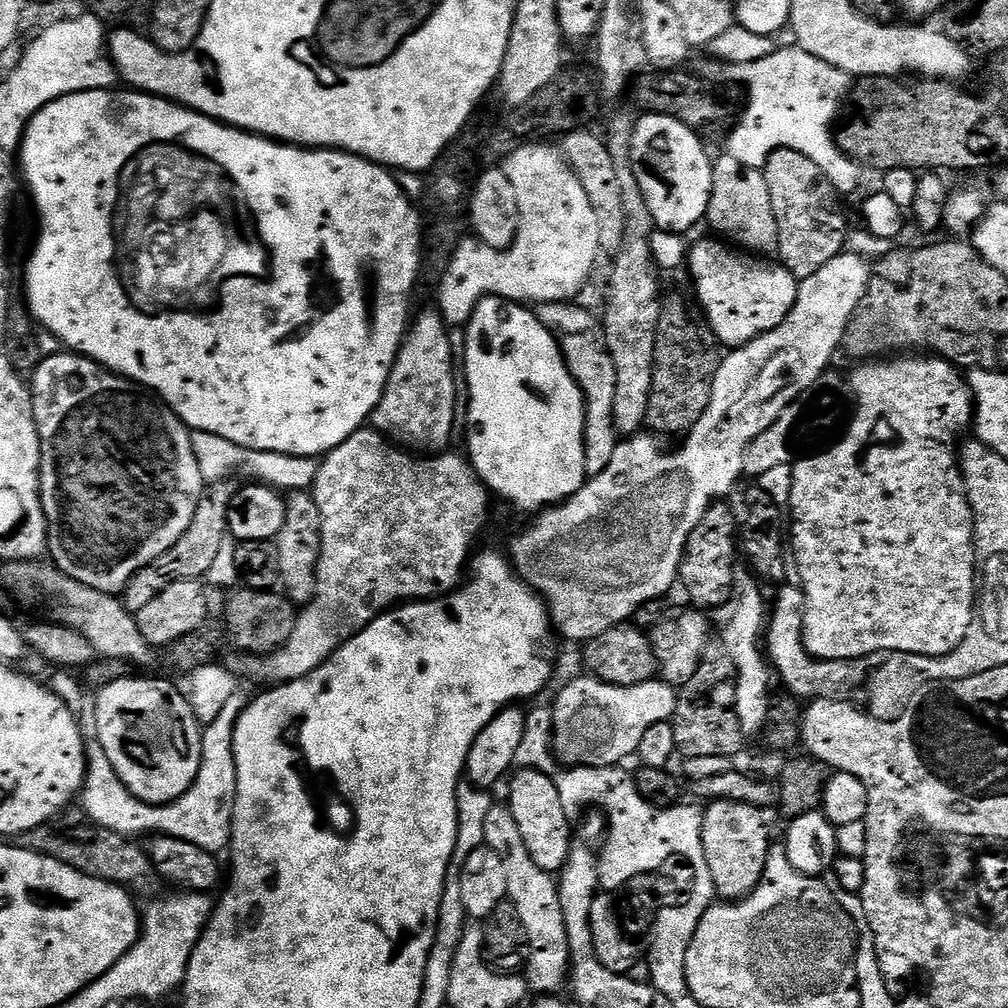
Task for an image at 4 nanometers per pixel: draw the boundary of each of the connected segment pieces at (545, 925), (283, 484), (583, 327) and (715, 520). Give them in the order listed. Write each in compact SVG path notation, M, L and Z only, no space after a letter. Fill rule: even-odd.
M494 806L490 810L486 818L484 843L499 854L502 866L506 866L507 903L514 906L526 941L526 979L529 989L536 994L563 993L570 976L572 959L570 942L566 938L566 918L562 918L560 890L553 873L544 872L542 866L537 866L534 858L530 858L530 850L526 848L526 842L522 842L522 830L506 806Z
M197 432L192 435L192 445L194 446L195 458L198 459L199 470L202 472L205 483L221 483L229 479L229 474L232 470L242 468L243 472L252 477L257 478L262 484L274 487L278 490L289 491L307 491L311 489L313 481L316 480L319 461L315 457L309 456L290 456L282 455L281 452L270 451L252 451L249 448L238 447L236 443L227 442L224 438L218 438L217 435L209 432Z
M576 302L541 304L535 313L542 326L551 330L559 340L566 366L584 395L584 471L593 477L610 466L610 458L614 458L618 443L614 426L614 390L618 386L618 378L614 374L614 358L610 358L601 321L597 317L595 320L578 305Z
M713 502L702 514L698 526L690 534L688 544L684 547L684 556L680 560L680 570L678 573L679 587L684 587L684 592L689 596L691 603L701 610L708 608L720 608L724 603L733 599L733 584L736 572L736 556L738 560L738 516L732 513L732 508L728 502Z

